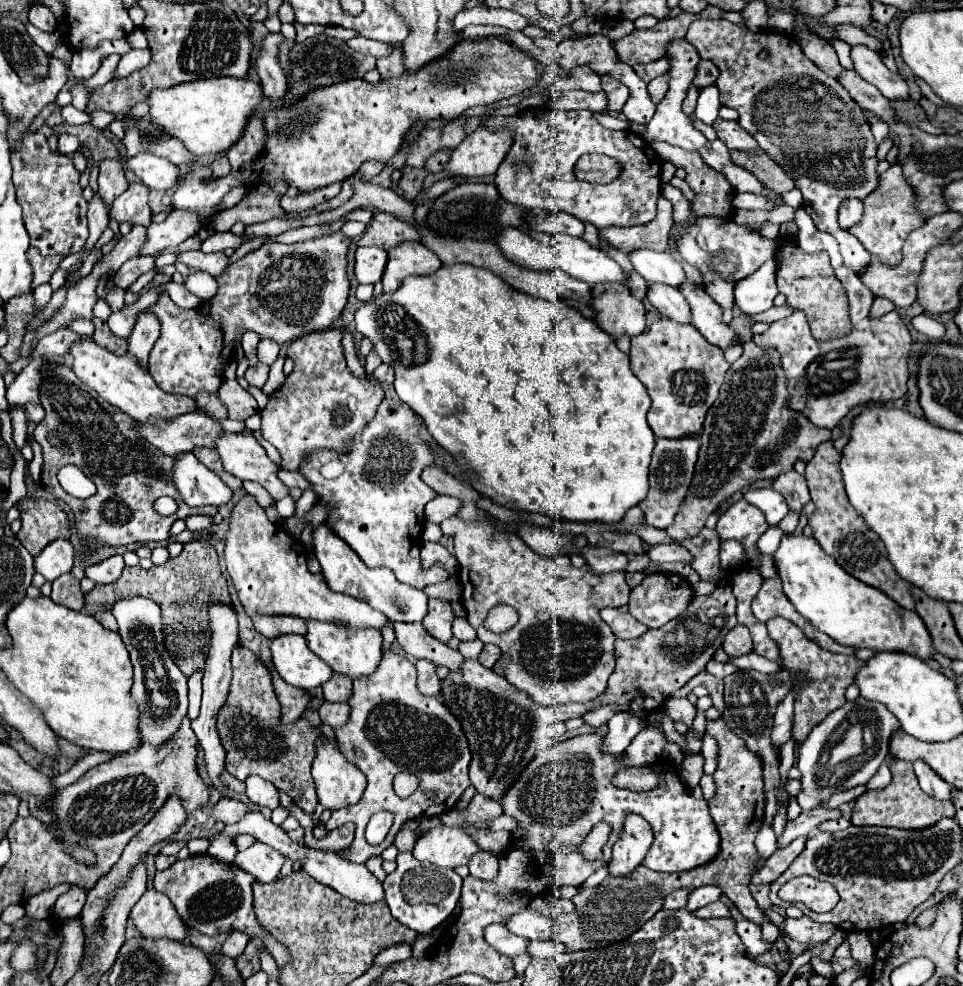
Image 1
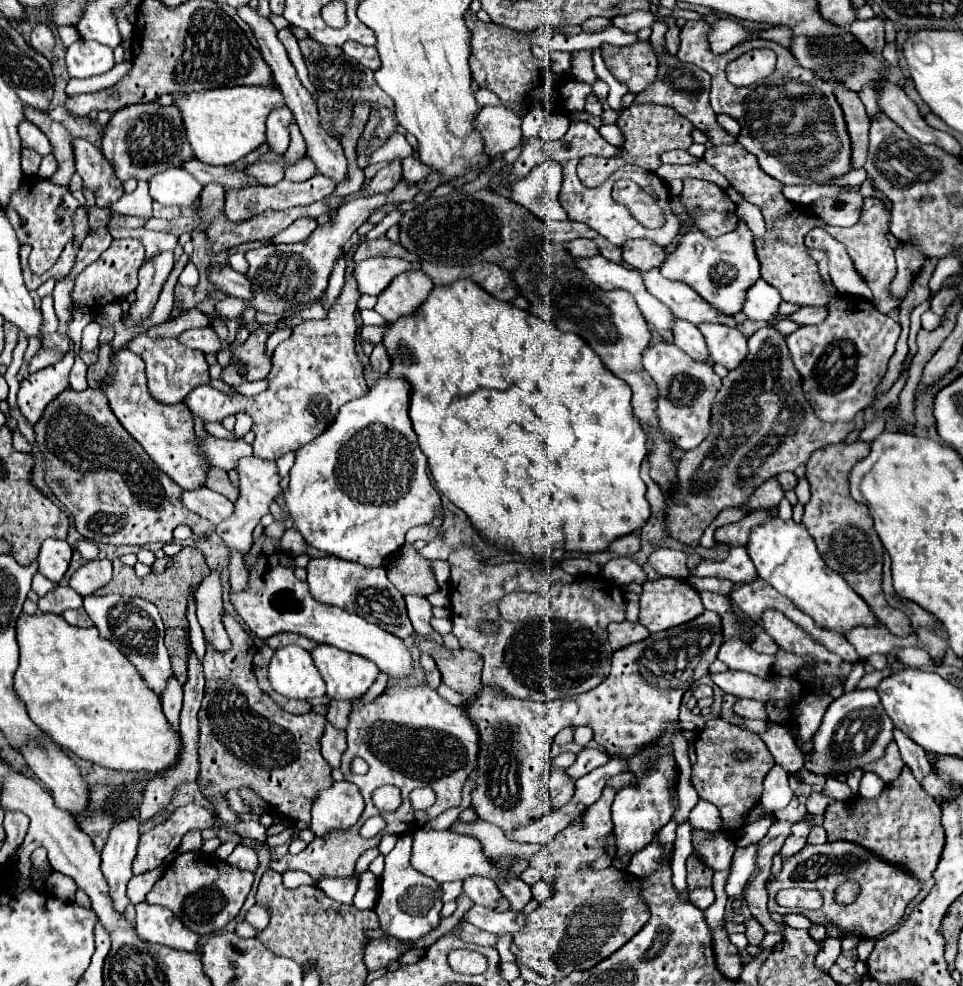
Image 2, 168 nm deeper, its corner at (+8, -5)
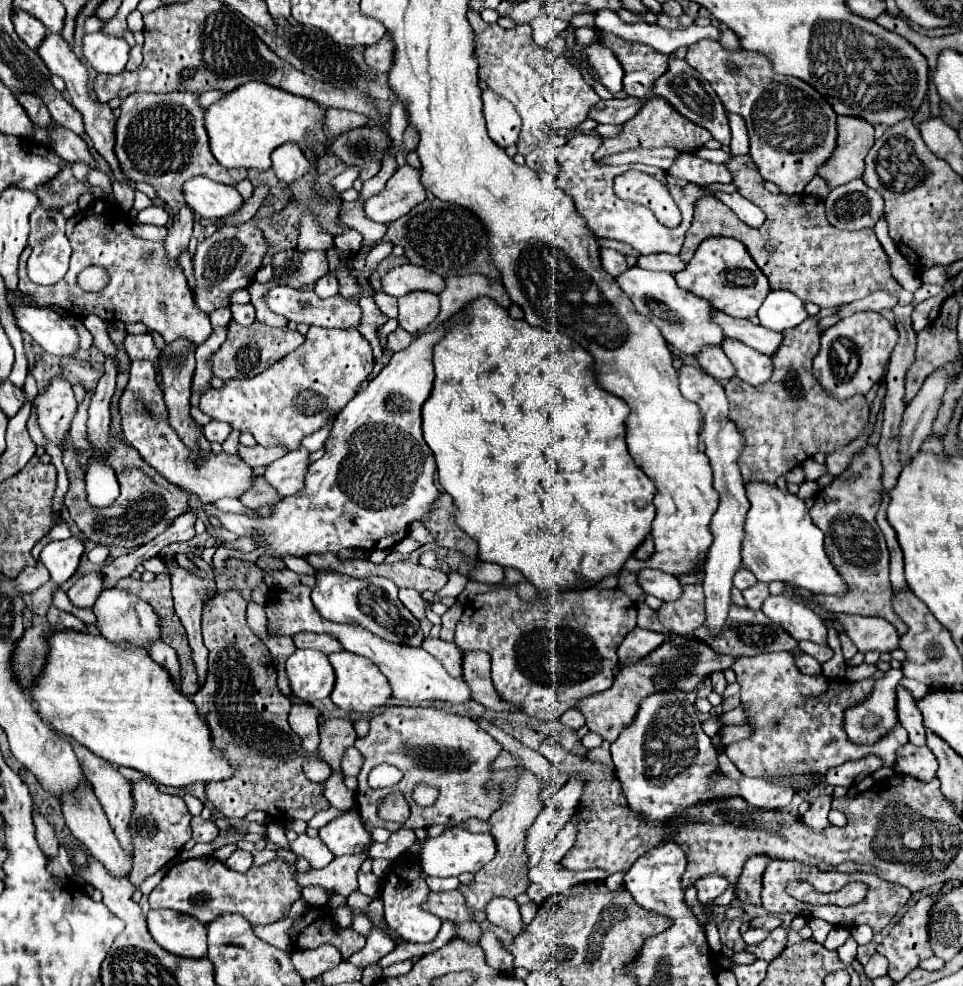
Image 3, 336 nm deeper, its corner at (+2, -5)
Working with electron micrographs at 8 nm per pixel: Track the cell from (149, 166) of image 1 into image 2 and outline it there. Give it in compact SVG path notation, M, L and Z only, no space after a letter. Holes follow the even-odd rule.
M172 167L156 173L150 181L150 197L160 205L194 205L200 197L202 185L184 169Z

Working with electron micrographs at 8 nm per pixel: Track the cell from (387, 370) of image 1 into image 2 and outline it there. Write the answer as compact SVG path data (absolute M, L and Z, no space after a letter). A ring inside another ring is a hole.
M378 343L378 345L374 347L374 351L372 351L372 355L370 355L370 367L372 367L374 371L378 371L380 375L386 375L386 373L388 373L390 361L388 361L388 357L386 357L386 349L384 349L382 343Z

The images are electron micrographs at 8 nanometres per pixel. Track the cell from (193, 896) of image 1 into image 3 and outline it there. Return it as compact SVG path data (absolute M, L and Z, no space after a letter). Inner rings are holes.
M214 857L190 859L174 865L160 885L150 893L150 909L174 909L186 913L208 925L222 913L242 913L252 925L270 925L284 917L286 909L300 899L302 887L296 881L296 869L282 857L256 867L252 865L246 873L228 869Z

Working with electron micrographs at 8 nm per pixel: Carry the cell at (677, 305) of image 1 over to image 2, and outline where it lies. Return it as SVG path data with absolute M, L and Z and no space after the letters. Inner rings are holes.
M674 317L672 333L676 337L676 345L682 351L686 351L690 357L694 357L698 361L710 361L704 337L696 325L688 325L688 321L680 321L678 317Z

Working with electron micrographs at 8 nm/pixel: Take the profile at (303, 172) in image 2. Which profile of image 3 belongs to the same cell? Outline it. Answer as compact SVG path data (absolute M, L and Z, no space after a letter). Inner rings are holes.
M326 109L326 125L324 131L330 131L328 139L334 139L336 135L356 129L360 125L366 125L368 117L352 113L352 111L344 111L344 109Z

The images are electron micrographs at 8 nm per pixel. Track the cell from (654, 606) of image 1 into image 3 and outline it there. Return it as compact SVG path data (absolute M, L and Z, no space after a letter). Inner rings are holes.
M684 585L684 593L678 601L664 603L658 611L662 625L678 635L688 635L704 625L704 591L702 585Z

